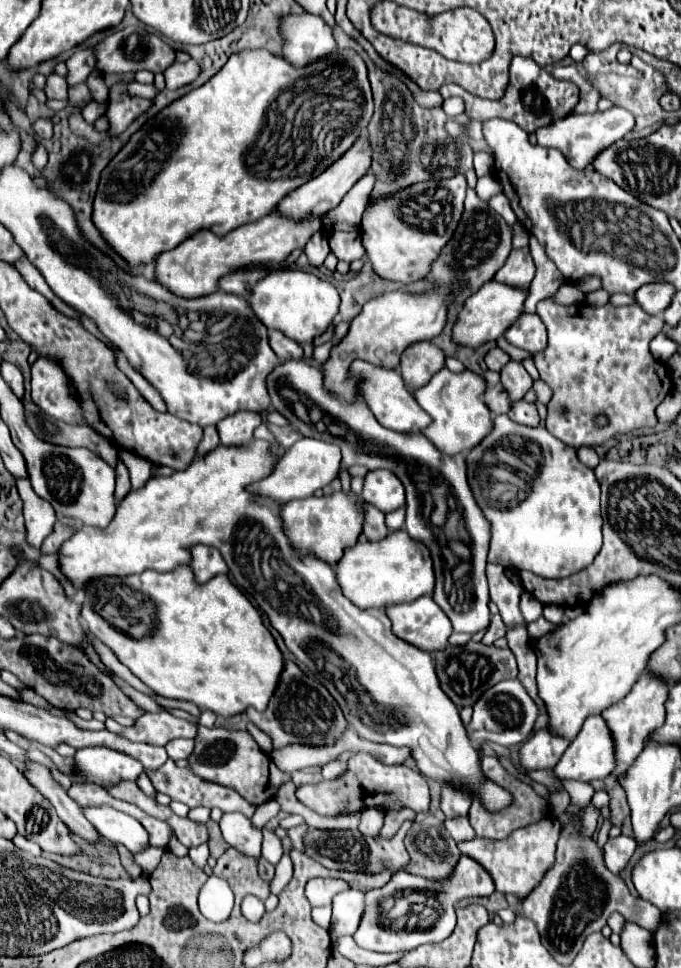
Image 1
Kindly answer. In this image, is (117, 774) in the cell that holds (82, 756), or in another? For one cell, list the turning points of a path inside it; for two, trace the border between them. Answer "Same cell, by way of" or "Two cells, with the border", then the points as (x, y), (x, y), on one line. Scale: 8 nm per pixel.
Same cell, by way of (100, 768)

